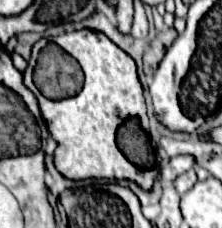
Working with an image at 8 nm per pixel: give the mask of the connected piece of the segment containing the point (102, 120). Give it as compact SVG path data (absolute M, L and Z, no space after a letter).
M79 30L73 34L63 34L53 38L53 42L73 56L85 74L85 86L75 98L61 102L45 100L33 82L33 71L43 48L51 40L41 38L31 50L28 66L23 72L23 82L38 101L41 114L47 122L47 130L57 142L55 148L55 168L69 180L87 178L107 178L107 180L131 180L143 190L151 190L157 178L157 170L141 170L133 166L117 148L115 132L119 124L131 114L147 114L147 104L143 96L141 82L137 78L137 66L129 54L125 54L117 44L113 44L105 34L95 30Z

